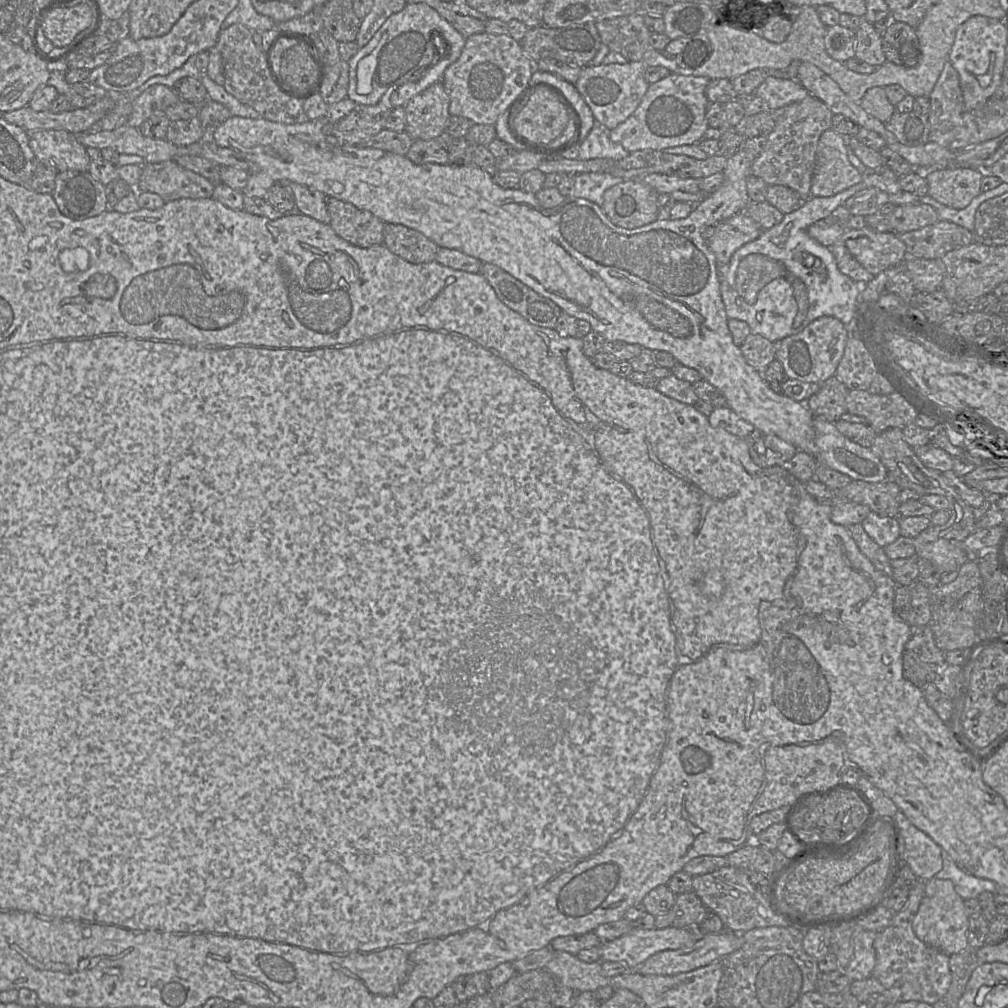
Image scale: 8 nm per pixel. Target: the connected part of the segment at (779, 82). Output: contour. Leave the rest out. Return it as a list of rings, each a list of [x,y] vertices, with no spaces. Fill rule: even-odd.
[[[767,76],[754,94],[766,102],[768,111],[775,111],[810,95],[797,79],[773,76]]]

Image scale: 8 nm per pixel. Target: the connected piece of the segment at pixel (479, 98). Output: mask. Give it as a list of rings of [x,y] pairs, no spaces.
[[[488,32],[466,38],[460,57],[444,72],[442,82],[450,98],[449,113],[474,122],[495,125],[498,116],[529,85],[534,63],[510,35]]]

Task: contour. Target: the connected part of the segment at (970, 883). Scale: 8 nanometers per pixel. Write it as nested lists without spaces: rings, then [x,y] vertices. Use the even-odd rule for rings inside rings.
[[[942,849],[942,869],[935,875],[939,879],[949,879],[953,882],[955,891],[963,899],[977,898],[982,892],[998,893],[997,885],[988,879],[978,878],[962,870]]]

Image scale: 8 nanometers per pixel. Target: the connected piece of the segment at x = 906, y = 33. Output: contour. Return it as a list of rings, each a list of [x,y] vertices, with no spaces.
[[[895,21],[882,35],[886,61],[904,67],[914,67],[920,61],[920,45],[916,29]]]

